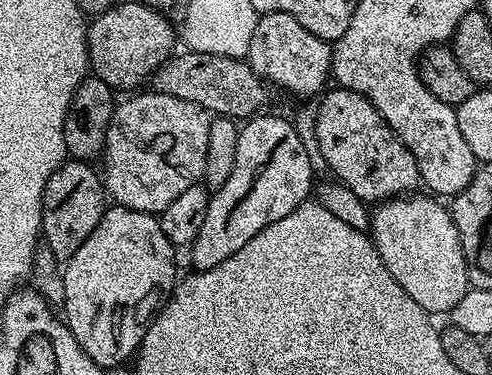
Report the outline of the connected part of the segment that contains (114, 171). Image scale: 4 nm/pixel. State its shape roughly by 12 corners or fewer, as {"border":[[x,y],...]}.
{"border":[[173,95],[116,104],[114,204],[160,215],[200,183],[212,114]]}

